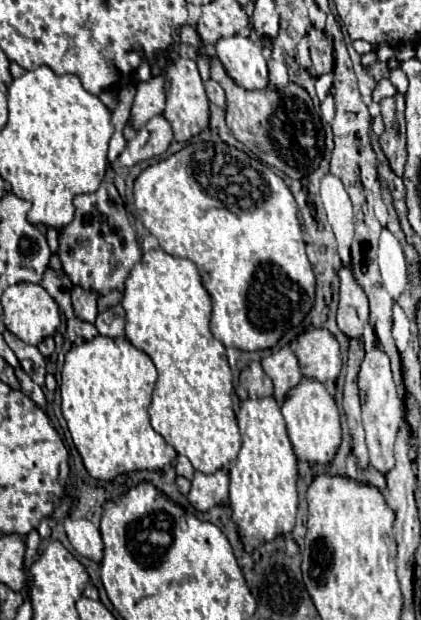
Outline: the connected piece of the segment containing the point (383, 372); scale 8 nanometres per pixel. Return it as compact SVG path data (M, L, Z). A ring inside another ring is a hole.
M375 345L371 351L367 351L361 371L359 371L359 391L361 391L361 405L363 405L363 427L367 435L367 447L369 447L369 457L371 463L377 467L381 473L389 473L393 469L393 443L399 425L403 423L405 417L405 405L401 397L397 395L395 381L391 377L391 367L389 367L389 357L387 353Z

